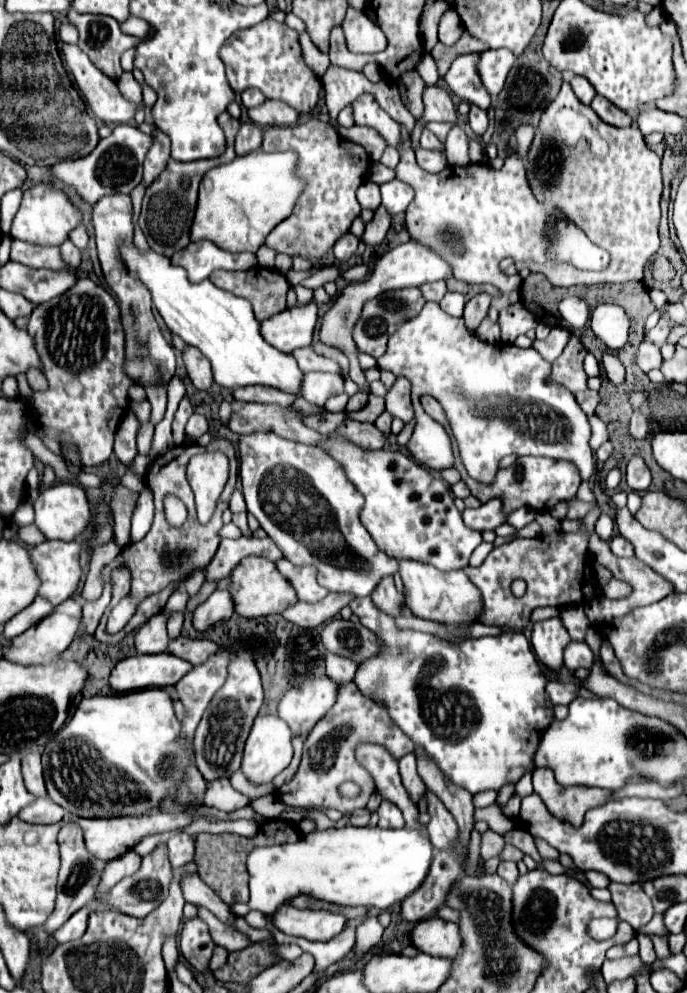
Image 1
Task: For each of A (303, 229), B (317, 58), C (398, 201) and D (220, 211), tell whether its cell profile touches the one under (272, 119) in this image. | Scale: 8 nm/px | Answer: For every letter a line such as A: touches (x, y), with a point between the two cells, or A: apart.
A: touches (281, 125)
B: apart
C: apart
D: apart

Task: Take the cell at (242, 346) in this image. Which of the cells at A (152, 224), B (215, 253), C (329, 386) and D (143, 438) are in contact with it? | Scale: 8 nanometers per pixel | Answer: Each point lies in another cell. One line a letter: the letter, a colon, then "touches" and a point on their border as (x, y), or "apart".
A: touches (160, 253)
B: touches (187, 273)
C: touches (300, 384)
D: apart

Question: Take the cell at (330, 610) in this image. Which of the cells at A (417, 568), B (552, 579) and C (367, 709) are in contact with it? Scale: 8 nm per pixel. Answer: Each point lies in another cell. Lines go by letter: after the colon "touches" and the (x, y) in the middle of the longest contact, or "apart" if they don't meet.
A: apart
B: apart
C: apart

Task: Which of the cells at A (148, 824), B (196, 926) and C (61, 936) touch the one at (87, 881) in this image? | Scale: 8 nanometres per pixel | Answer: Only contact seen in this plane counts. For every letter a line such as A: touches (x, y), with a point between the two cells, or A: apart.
A: touches (83, 840)
B: apart
C: touches (67, 919)

